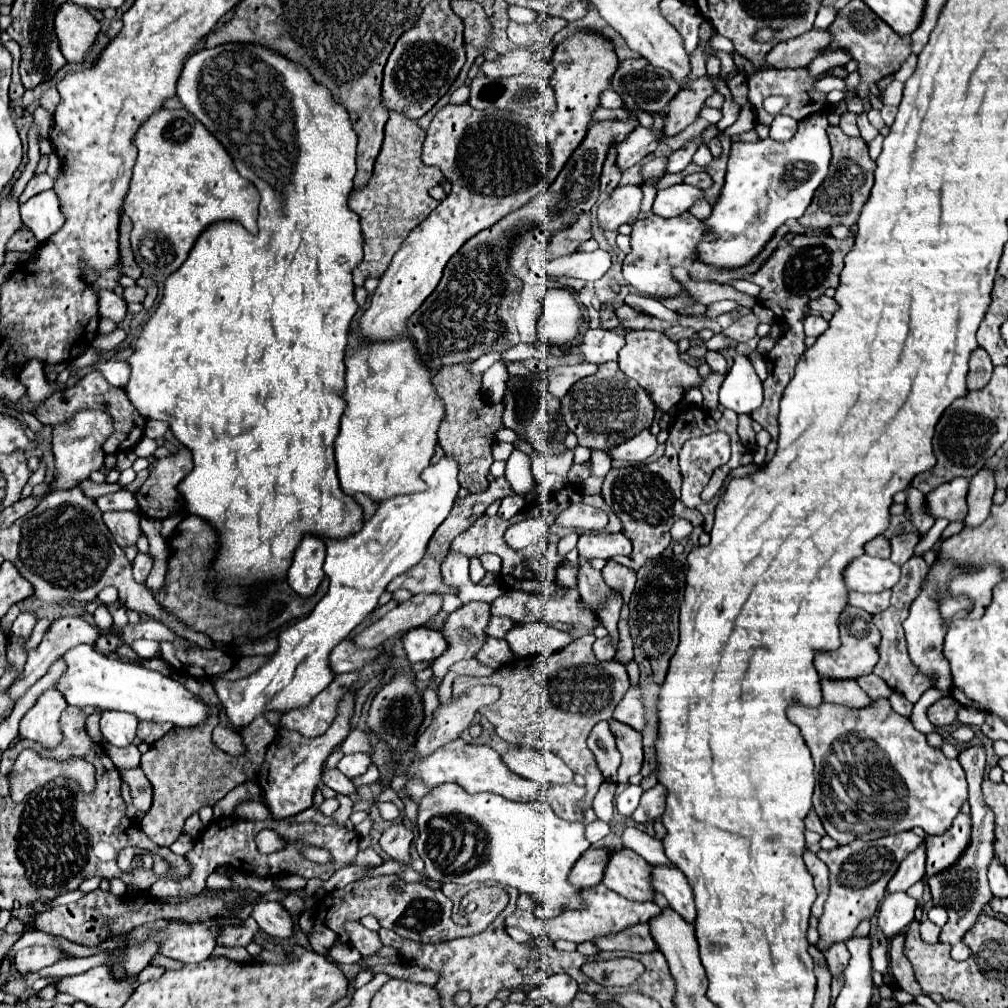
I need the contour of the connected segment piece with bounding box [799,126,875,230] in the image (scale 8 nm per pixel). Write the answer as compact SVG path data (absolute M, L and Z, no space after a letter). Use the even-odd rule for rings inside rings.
M829 126L827 136L829 136L829 142L833 148L833 160L829 164L829 178L825 178L825 184L821 184L821 190L817 190L817 194L813 196L811 206L799 218L799 222L807 228L829 230L829 226L833 226L833 224L853 226L857 222L861 208L867 202L871 186L873 186L875 162L869 158L865 140L845 136L839 126Z

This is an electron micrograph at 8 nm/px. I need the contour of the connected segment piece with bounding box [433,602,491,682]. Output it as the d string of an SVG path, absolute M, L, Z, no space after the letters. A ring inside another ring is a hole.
M469 602L461 610L447 616L443 624L443 634L449 642L449 648L433 662L433 674L437 682L443 680L451 664L473 658L473 654L483 646L487 638L485 626L491 618L489 608L491 606L485 602Z

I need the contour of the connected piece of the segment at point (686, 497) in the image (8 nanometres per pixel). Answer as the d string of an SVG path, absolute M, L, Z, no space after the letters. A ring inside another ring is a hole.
M713 434L709 436L699 436L699 438L691 438L683 444L681 452L679 452L679 470L681 470L681 476L683 476L683 492L681 492L681 498L685 502L685 506L693 506L697 504L695 508L701 510L701 514L705 516L705 522L703 522L703 530L705 532L711 532L715 520L715 506L717 506L717 500L719 500L719 494L711 500L711 502L704 502L701 500L701 492L711 478L711 474L721 468L723 464L727 464L731 458L731 444L729 444L729 436L723 434L723 438L713 438Z

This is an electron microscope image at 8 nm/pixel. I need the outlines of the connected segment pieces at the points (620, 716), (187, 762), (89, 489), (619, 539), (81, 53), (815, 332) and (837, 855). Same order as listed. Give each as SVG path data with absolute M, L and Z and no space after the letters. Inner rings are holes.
M629 688L625 698L617 704L617 710L615 710L613 718L631 726L631 728L635 728L635 730L643 730L643 726L645 726L643 714L645 712L643 712L643 706L641 706L641 690Z
M189 678L185 688L199 696L203 704L211 708L205 726L197 726L197 730L169 730L161 740L151 744L151 750L143 754L141 758L141 768L149 782L153 784L153 806L141 820L141 830L157 844L157 846L171 846L181 834L183 834L183 824L185 820L193 814L199 812L205 806L213 806L219 802L227 792L243 784L245 780L251 780L265 758L267 746L273 742L277 730L273 724L269 724L265 718L257 718L241 736L243 744L247 746L245 756L229 756L223 750L219 750L212 740L212 731L219 723L219 708L221 702L217 697L213 684L209 680L195 680Z
M91 480L79 482L77 486L79 486L79 488L85 492L85 496L89 496L89 498L99 498L99 496L105 496L105 494L111 494L111 492L123 488L123 486L119 486L119 484L95 484L95 482L91 482Z
M605 532L583 534L583 536L579 536L577 550L581 556L585 556L589 560L591 558L611 560L613 556L619 556L619 554L629 556L631 554L631 542L621 532L617 532L617 534L605 534Z
M73 2L61 6L55 16L55 34L61 52L73 64L81 64L87 58L99 30L101 24L85 8L75 6Z
M807 316L805 318L805 334L807 336L821 336L829 328L829 322L823 320L821 316Z
M899 832L893 836L885 836L873 842L853 840L851 844L837 846L833 850L819 850L817 856L823 860L829 868L829 880L831 880L831 892L825 902L825 912L819 918L819 952L829 950L835 942L845 942L853 936L853 930L861 920L873 918L877 904L885 898L887 882L897 872L901 860L913 852L923 840L915 836L913 832Z

